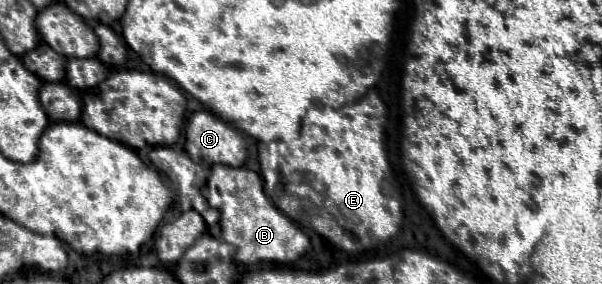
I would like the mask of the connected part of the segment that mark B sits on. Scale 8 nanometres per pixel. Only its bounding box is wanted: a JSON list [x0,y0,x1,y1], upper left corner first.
[202,164,309,264]

